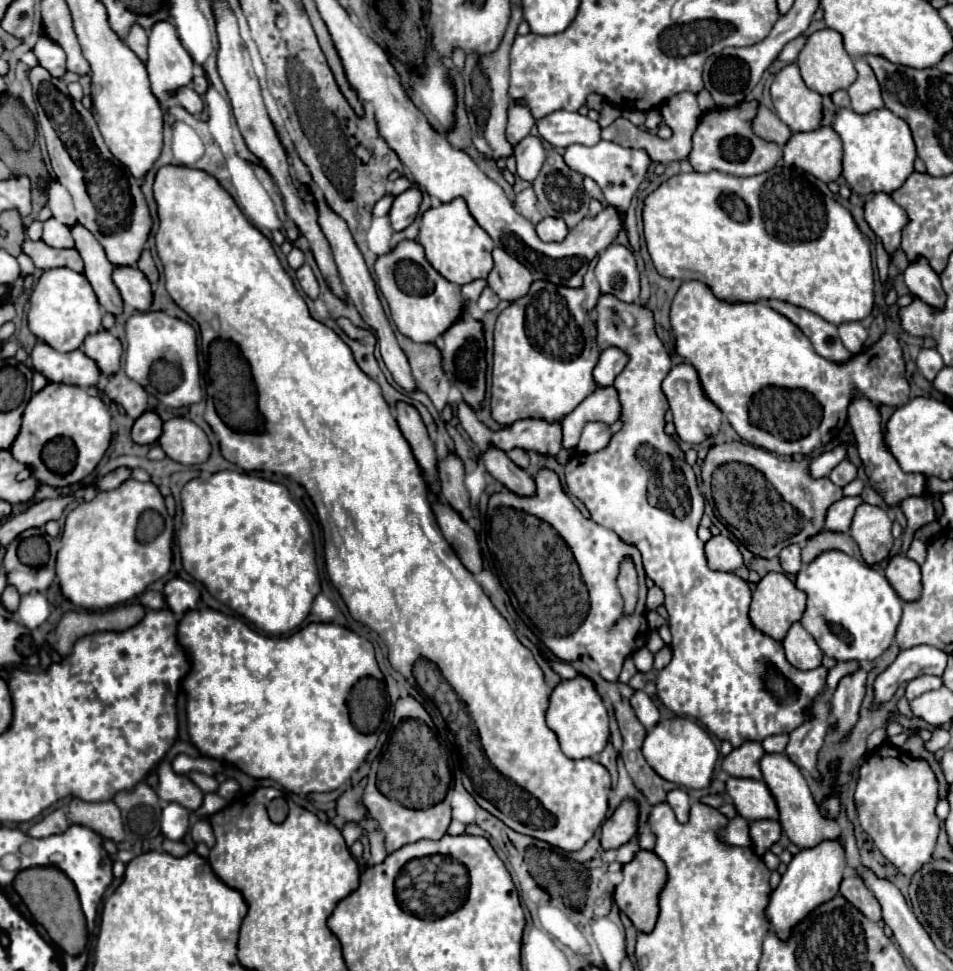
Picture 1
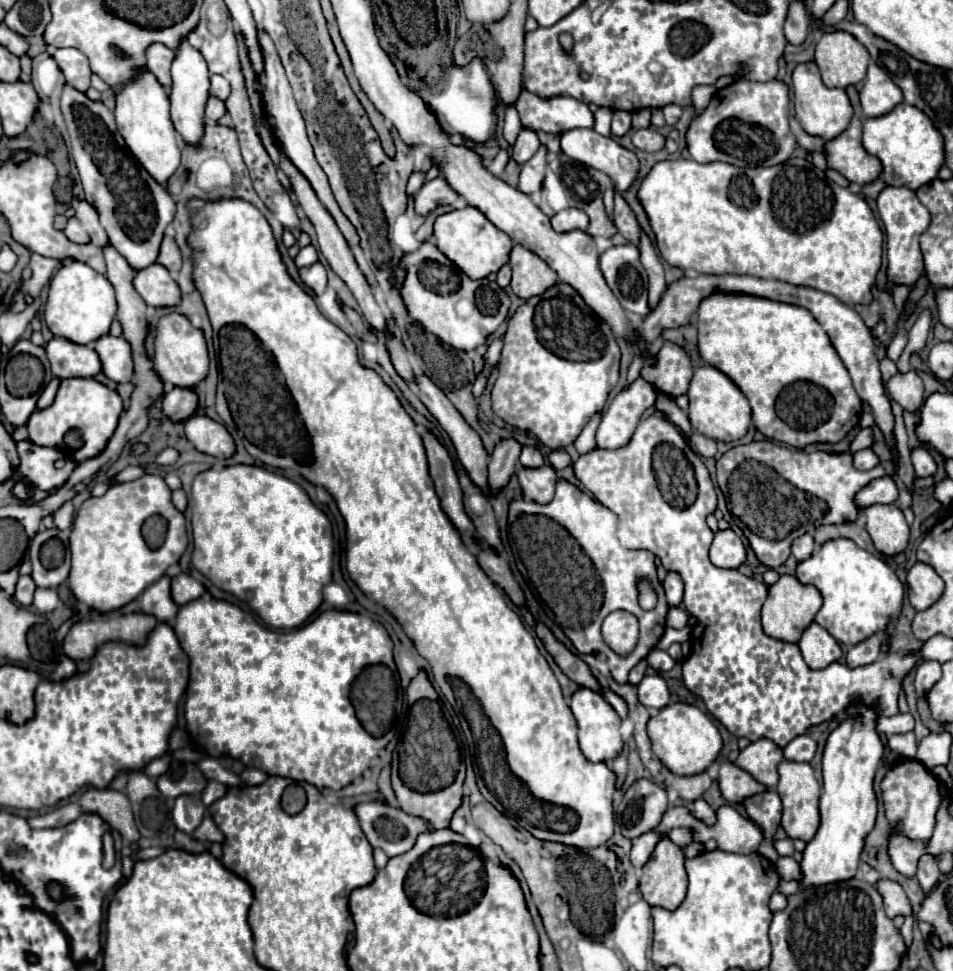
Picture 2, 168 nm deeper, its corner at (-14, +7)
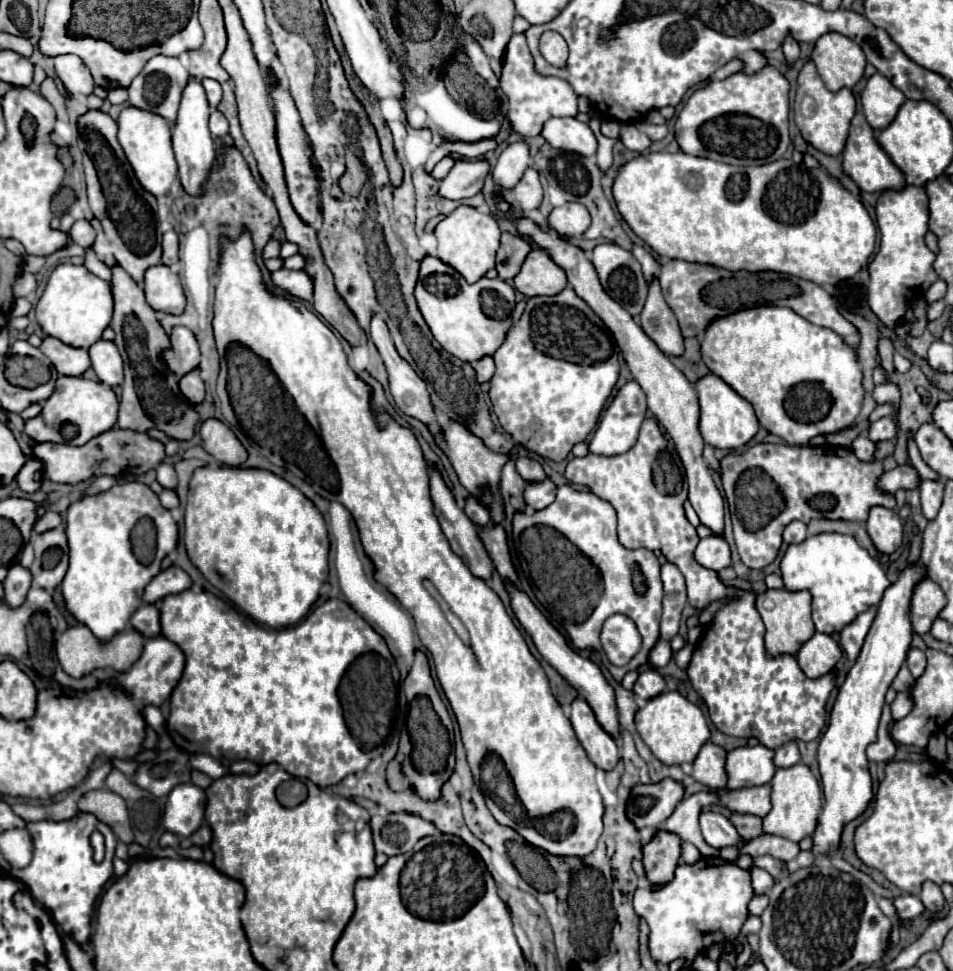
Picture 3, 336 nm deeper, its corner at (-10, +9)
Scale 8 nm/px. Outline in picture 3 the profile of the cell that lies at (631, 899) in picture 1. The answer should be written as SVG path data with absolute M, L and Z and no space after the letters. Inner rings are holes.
M658 833L644 845L644 871L652 885L668 885L680 859L680 837L674 833Z

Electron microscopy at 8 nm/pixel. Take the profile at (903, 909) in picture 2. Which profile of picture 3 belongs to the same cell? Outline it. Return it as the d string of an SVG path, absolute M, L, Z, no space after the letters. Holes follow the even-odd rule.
M900 893L898 897L894 897L894 907L896 907L896 915L900 919L914 919L914 917L922 915L922 911L924 911L922 901L918 901L916 895L906 895L906 893Z

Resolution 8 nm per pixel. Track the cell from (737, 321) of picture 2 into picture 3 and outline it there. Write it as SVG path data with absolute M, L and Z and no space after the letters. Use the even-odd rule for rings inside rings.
M762 305L714 317L702 333L700 351L706 367L752 403L760 425L768 433L782 437L788 445L806 445L818 435L842 431L850 427L860 413L864 389L862 367L856 361L856 353L832 329L818 327L788 307Z

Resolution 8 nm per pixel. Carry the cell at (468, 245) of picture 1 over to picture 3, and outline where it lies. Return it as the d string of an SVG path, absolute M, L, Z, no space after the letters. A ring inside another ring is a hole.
M460 205L436 225L434 235L438 239L438 259L454 267L468 283L478 281L488 269L494 267L494 257L500 247L500 227L494 215Z

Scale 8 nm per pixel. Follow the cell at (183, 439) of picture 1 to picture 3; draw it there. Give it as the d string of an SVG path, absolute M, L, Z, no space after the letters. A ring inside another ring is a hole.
M206 419L200 423L200 437L202 437L202 447L222 461L224 465L238 467L246 461L246 449L242 443L236 439L236 435L218 419Z

